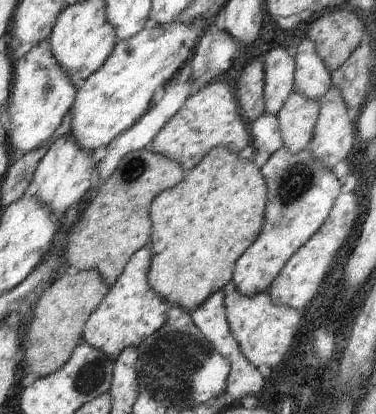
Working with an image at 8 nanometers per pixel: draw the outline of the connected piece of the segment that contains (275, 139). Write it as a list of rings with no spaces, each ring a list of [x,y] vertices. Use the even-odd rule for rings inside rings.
[[[262,114],[250,125],[252,146],[257,151],[267,151],[271,156],[285,147],[277,114]]]

